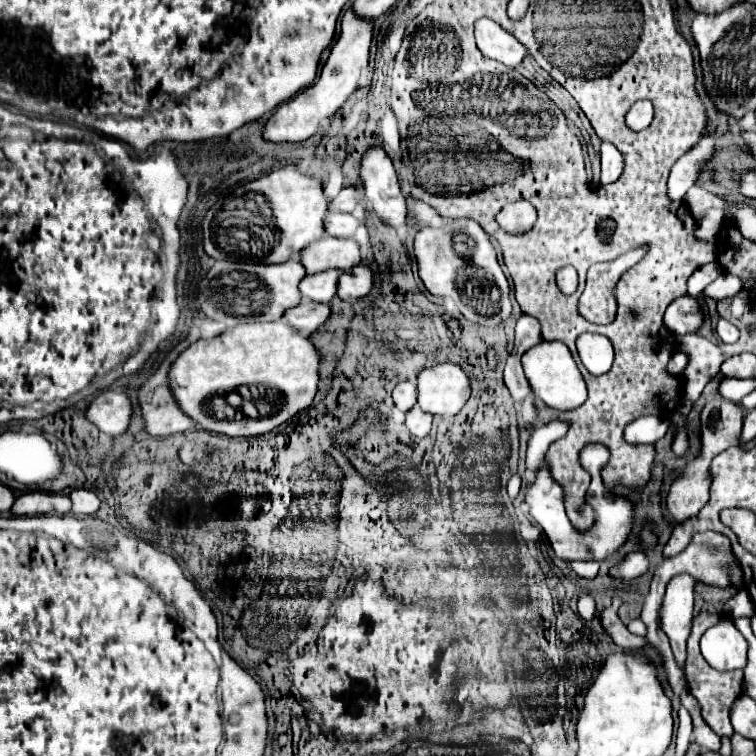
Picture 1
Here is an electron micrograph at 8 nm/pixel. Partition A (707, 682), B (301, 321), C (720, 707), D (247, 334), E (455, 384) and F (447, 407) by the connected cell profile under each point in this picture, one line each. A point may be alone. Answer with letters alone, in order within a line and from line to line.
A C
B
D
E F

